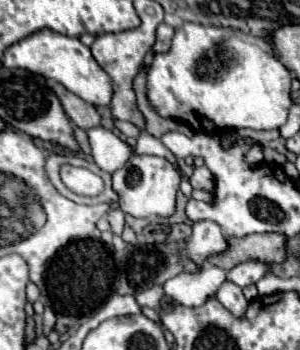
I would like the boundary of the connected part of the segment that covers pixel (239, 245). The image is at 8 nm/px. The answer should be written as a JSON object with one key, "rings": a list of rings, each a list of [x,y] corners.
{"rings":[[[251,234],[243,238],[227,236],[227,240],[231,240],[231,248],[227,248],[223,256],[215,256],[215,260],[211,260],[215,266],[221,266],[225,270],[231,270],[235,264],[245,260],[263,260],[269,264],[283,260],[283,234]]]}

